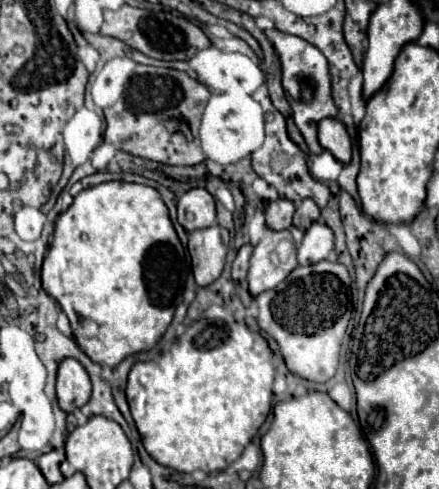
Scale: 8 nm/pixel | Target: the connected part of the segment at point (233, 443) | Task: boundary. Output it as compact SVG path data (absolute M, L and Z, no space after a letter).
M203 319L187 327L173 347L163 353L159 363L137 361L129 371L125 393L143 447L157 463L179 473L193 473L197 469L213 473L237 461L267 419L273 397L273 375L271 349L259 333L235 321Z

